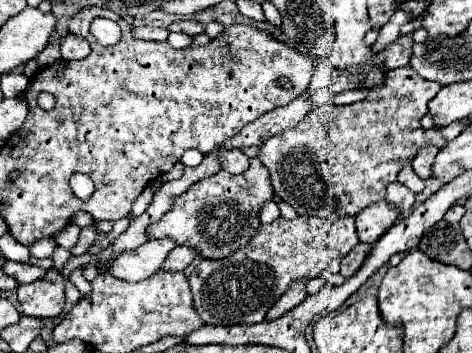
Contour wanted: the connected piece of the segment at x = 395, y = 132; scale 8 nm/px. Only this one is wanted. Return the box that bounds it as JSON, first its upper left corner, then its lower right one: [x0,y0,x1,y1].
[259,66,447,222]

